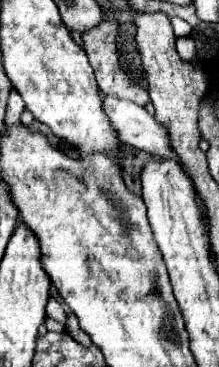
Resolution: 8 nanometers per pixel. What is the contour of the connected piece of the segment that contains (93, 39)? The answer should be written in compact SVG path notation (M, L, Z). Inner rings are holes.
M104 19L104 23L82 35L86 55L96 73L96 83L104 95L146 105L148 103L146 87L136 87L136 83L132 83L128 71L124 71L118 59L116 31L118 31L116 21Z

